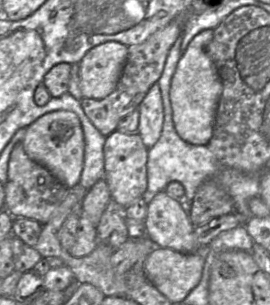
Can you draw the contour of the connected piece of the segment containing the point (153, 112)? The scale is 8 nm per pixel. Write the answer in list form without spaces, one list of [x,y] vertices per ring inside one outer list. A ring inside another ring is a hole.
[[[155,83],[138,107],[140,135],[145,146],[150,149],[159,140],[164,123],[163,102],[161,89],[158,83]]]

